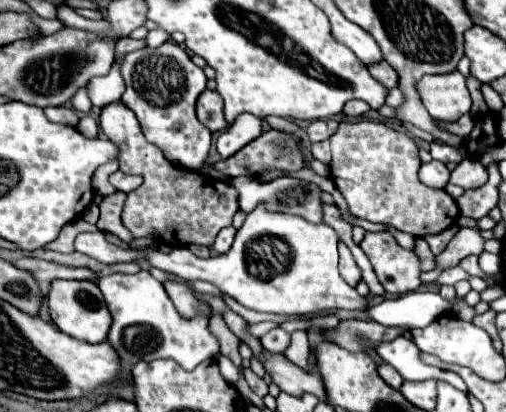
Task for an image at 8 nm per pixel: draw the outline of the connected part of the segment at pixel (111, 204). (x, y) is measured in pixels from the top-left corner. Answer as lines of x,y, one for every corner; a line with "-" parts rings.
115,191
107,197
103,197
101,201
101,217
97,221
97,227
101,231
109,231
113,235
117,235
121,241
131,243
135,237
133,233
129,233
129,229
125,229
123,221
121,221
121,211
123,211
123,203
125,203
125,193
123,191

